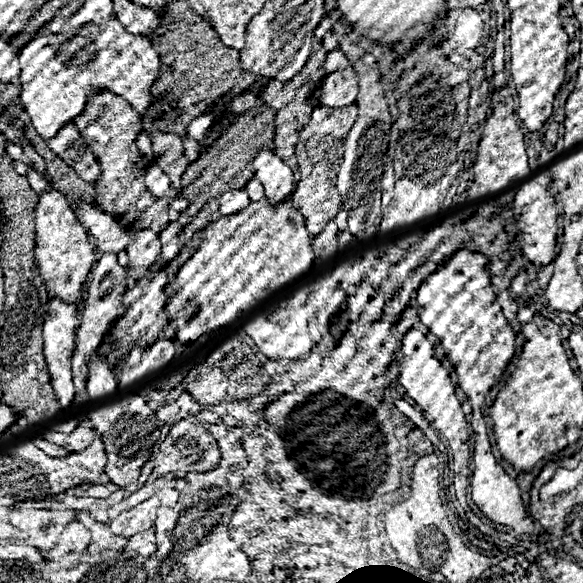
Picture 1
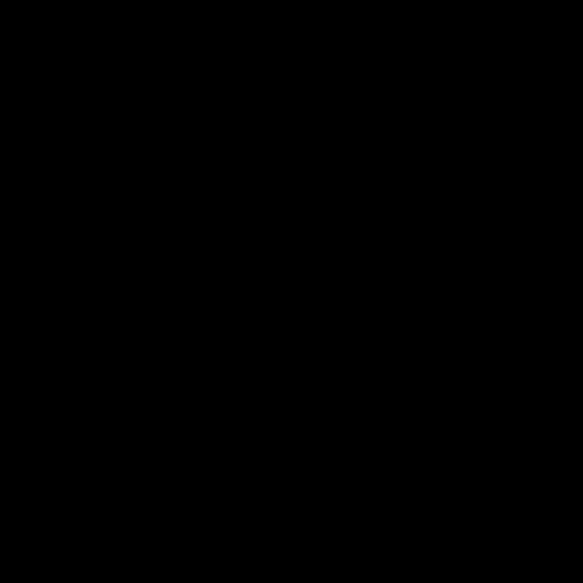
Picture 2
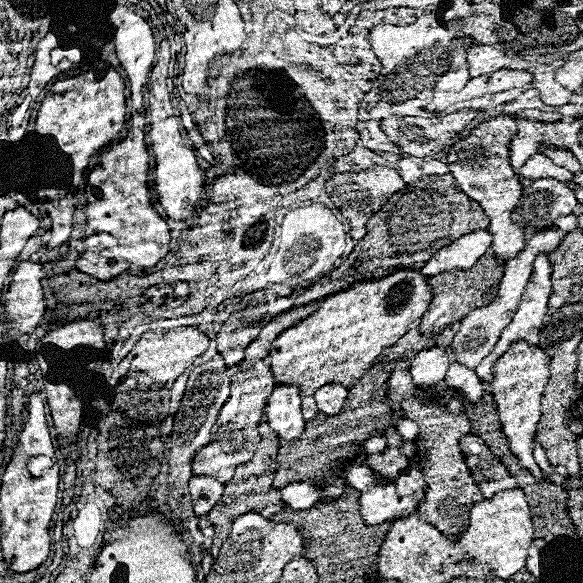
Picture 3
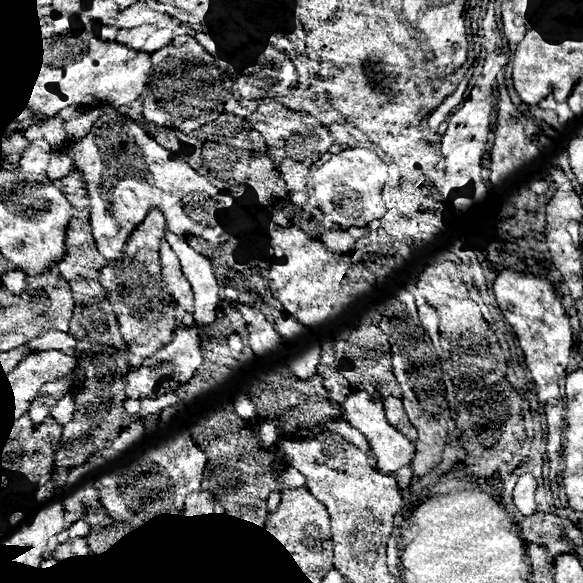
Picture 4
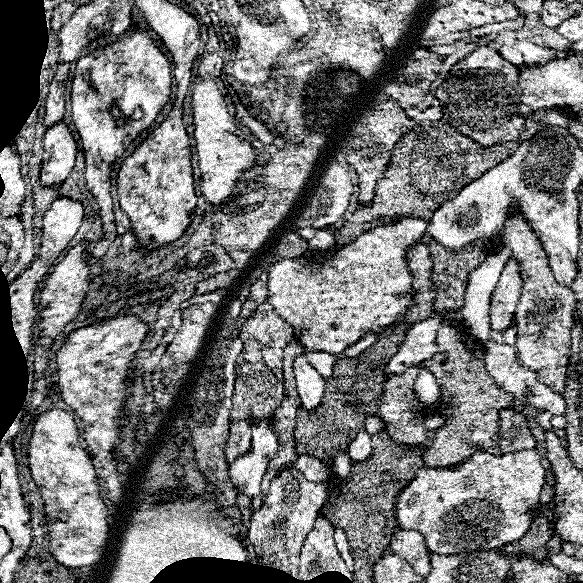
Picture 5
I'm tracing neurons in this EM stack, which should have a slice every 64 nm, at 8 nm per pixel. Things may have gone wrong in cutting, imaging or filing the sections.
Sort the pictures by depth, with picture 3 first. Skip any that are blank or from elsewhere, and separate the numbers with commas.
3, 1, 5, 4

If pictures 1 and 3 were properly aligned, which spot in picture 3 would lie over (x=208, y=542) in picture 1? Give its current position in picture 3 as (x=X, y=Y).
(x=403, y=58)

